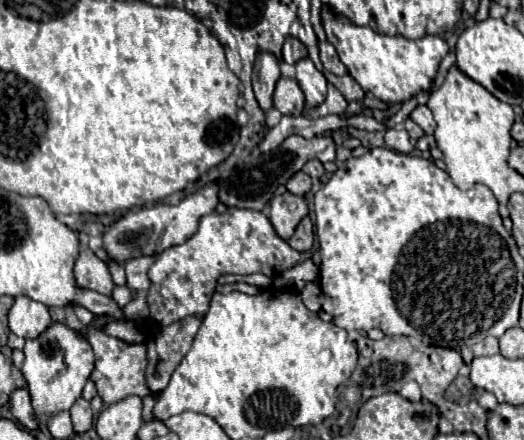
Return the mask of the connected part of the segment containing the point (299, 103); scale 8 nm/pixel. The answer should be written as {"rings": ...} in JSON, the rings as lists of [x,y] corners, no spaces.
{"rings":[[[280,78],[274,90],[274,108],[282,114],[300,116],[304,112],[304,104],[304,92],[298,86],[298,82],[290,78]]]}

